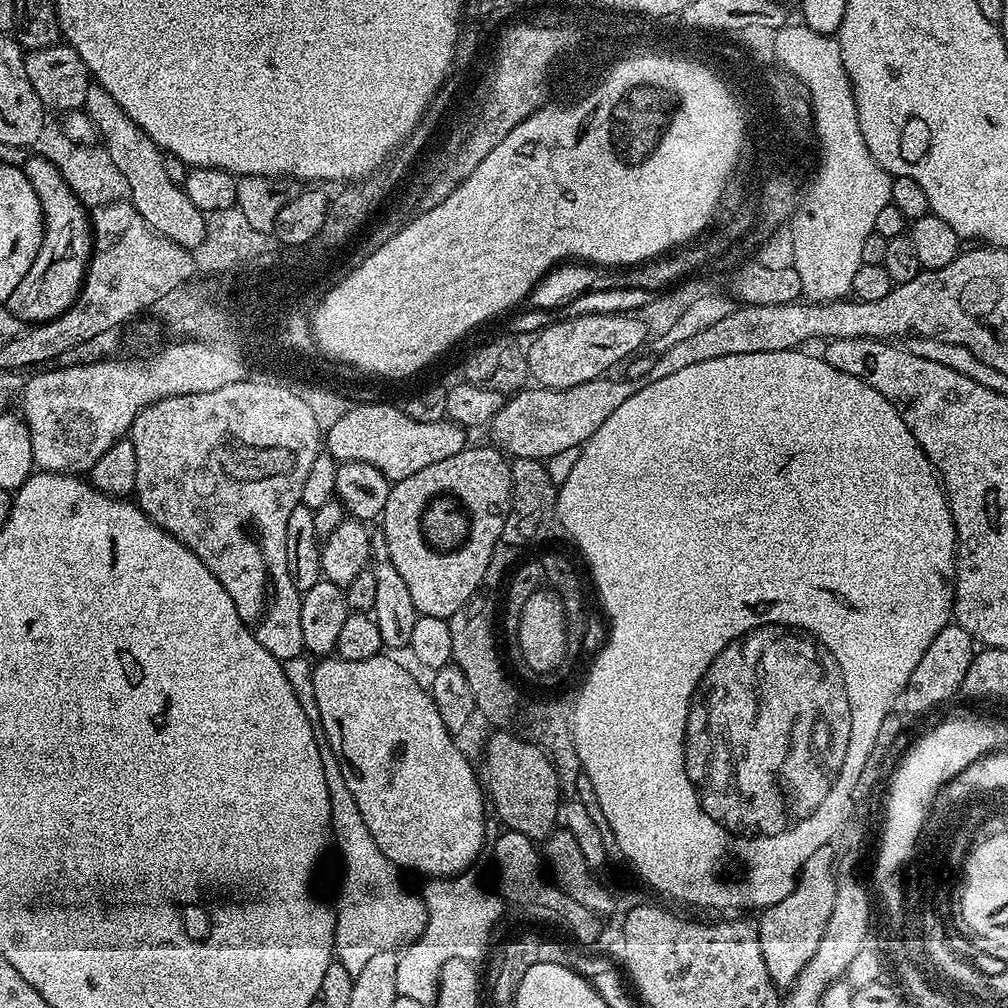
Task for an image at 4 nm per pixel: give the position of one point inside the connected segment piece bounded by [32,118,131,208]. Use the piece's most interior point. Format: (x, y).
(92, 174)

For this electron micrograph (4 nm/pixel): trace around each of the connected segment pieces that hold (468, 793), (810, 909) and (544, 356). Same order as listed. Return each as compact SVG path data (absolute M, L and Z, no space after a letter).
M388 654L374 658L366 658L362 662L350 662L339 658L320 658L312 669L314 678L314 702L318 702L318 728L326 734L330 750L334 750L334 758L338 758L338 766L342 766L342 778L346 778L346 786L350 794L354 794L354 802L358 802L358 810L370 826L370 834L374 834L374 842L378 842L378 850L390 858L396 867L408 872L421 872L424 878L451 878L461 872L469 871L472 863L480 856L484 848L484 808L486 812L486 792L482 787L481 777L472 769L470 761L464 757L462 749L456 745L457 737L448 731L442 722L442 714L438 714L438 706L434 706L432 693L424 688L399 664L391 660Z
M827 851L816 852L802 866L794 890L774 906L759 913L758 927L762 944L762 959L777 989L787 990L818 948L823 931L834 909L836 861Z
M588 313L572 319L560 318L535 333L536 341L526 352L528 372L537 385L546 388L569 388L605 375L619 360L632 356L650 333L639 315Z

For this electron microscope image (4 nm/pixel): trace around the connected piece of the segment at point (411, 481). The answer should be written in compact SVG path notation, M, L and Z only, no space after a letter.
M465 446L458 454L440 462L434 462L430 466L418 470L416 474L410 474L410 478L395 481L390 490L390 498L384 507L382 535L388 543L388 560L394 562L394 570L398 570L398 574L402 574L402 582L406 582L407 588L410 589L410 598L414 598L414 606L421 616L433 616L434 618L447 620L449 616L459 610L464 602L481 591L482 585L485 583L486 562L489 559L488 547L494 548L496 544L501 543L504 535L504 516L508 513L508 503L512 497L512 479L510 478L512 465L509 457L495 446L487 446L488 448L472 447Z

